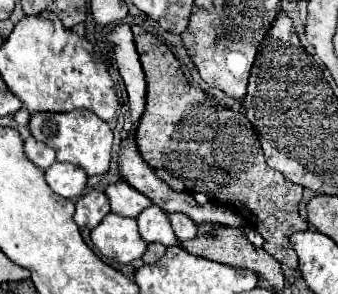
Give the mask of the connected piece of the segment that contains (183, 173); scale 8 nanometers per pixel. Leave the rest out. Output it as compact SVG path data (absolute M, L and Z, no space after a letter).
M132 26L132 32L146 74L146 108L136 128L136 144L144 162L168 170L184 182L188 192L202 192L210 200L240 210L246 222L262 234L262 248L280 264L296 270L298 258L290 246L290 234L308 230L308 222L298 214L302 186L286 180L266 164L240 100L232 100L214 88L208 94L192 86L166 44L140 26Z

